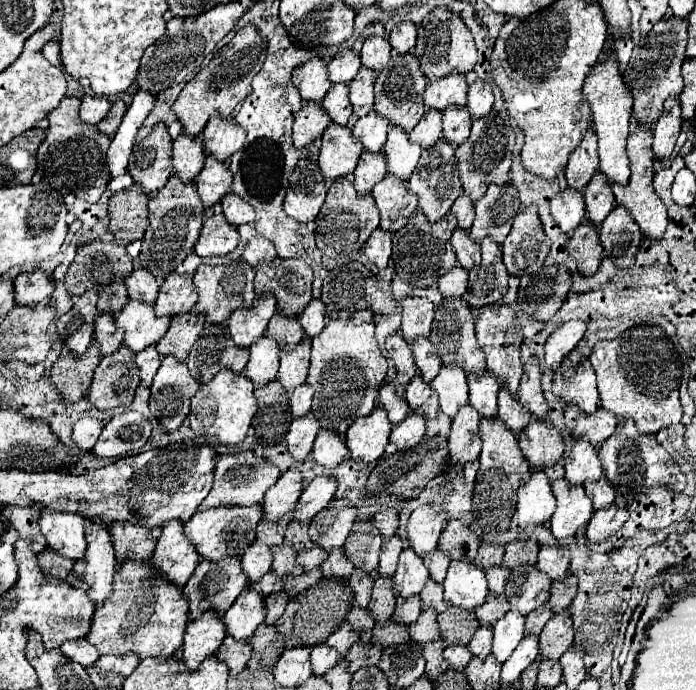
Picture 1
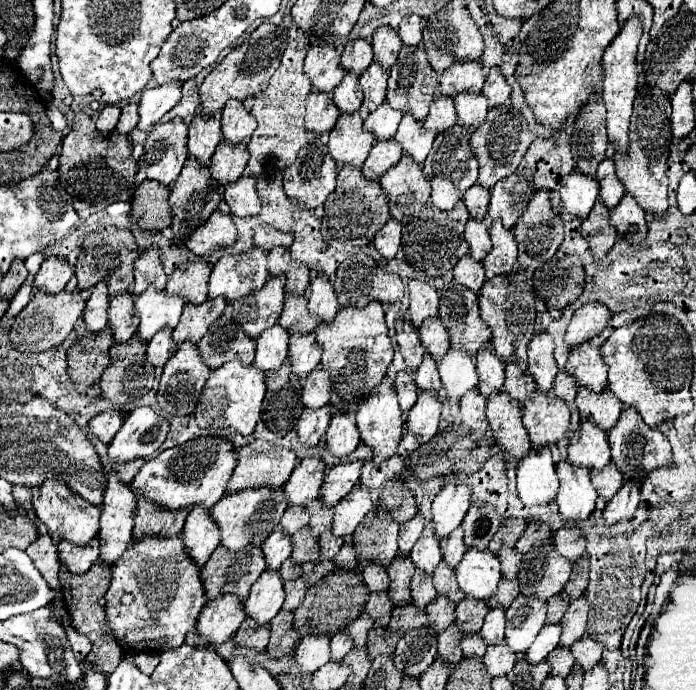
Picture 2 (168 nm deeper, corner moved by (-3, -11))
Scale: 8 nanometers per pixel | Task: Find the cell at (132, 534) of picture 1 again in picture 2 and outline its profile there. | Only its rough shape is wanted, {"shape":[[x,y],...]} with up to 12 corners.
{"shape":[[139,498],[133,540],[183,530],[189,508],[169,512]]}

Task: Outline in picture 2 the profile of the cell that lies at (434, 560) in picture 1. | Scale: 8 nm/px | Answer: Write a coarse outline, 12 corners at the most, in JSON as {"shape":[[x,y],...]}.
{"shape":[[459,526],[447,540],[441,540],[443,560],[455,568],[467,546]]}

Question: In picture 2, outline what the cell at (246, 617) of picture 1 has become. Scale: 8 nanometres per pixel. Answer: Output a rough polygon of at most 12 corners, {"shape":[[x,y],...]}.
{"shape":[[265,570],[245,600],[247,616],[269,622],[285,600],[279,570]]}

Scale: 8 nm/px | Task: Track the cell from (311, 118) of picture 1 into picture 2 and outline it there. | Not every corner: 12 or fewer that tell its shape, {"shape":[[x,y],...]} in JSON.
{"shape":[[331,94],[307,96],[305,126],[321,136],[333,130],[339,108]]}

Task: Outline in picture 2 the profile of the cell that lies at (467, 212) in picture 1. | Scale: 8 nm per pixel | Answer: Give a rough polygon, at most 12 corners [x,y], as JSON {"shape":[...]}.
{"shape":[[475,182],[463,196],[473,218],[483,220],[491,190]]}

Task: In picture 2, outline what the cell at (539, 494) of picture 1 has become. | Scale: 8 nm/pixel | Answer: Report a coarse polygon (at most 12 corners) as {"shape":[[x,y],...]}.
{"shape":[[549,448],[519,460],[517,490],[525,506],[547,504],[559,480]]}

